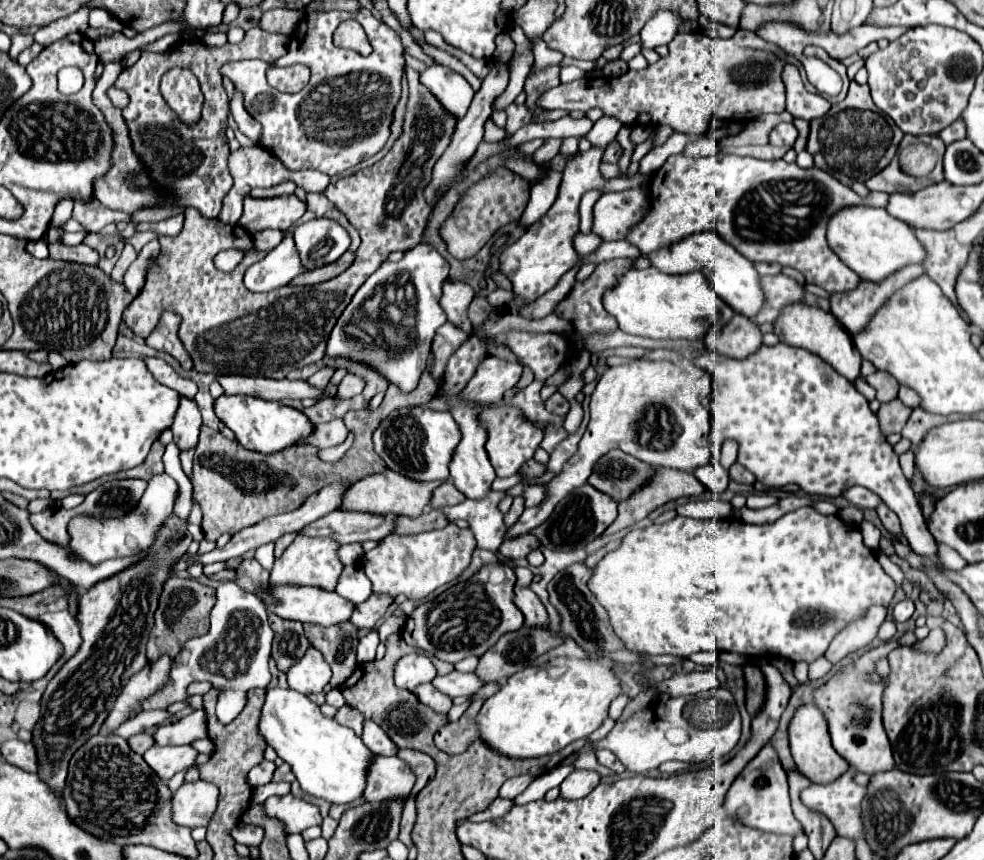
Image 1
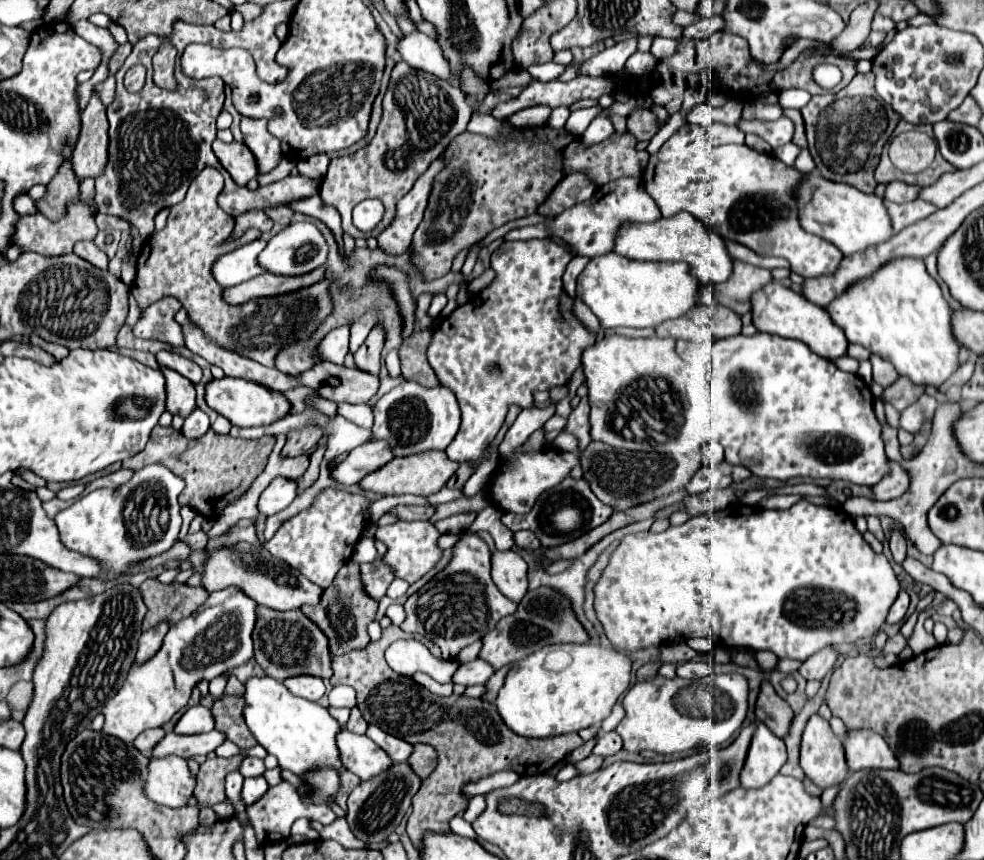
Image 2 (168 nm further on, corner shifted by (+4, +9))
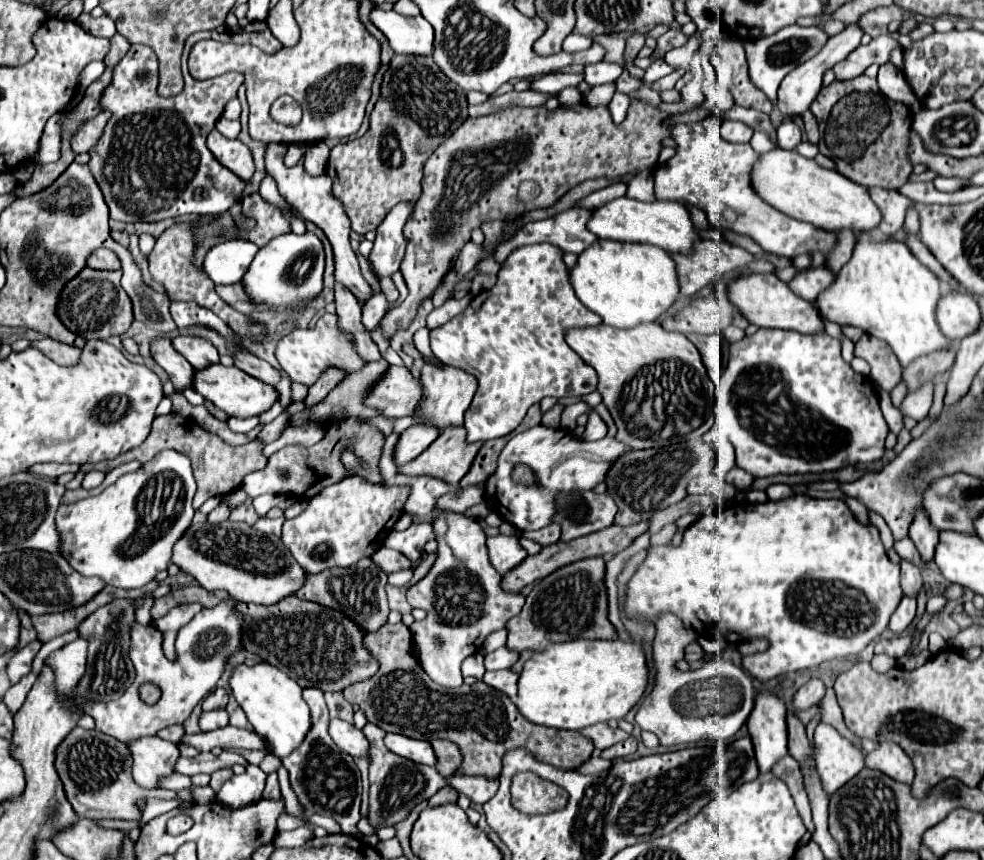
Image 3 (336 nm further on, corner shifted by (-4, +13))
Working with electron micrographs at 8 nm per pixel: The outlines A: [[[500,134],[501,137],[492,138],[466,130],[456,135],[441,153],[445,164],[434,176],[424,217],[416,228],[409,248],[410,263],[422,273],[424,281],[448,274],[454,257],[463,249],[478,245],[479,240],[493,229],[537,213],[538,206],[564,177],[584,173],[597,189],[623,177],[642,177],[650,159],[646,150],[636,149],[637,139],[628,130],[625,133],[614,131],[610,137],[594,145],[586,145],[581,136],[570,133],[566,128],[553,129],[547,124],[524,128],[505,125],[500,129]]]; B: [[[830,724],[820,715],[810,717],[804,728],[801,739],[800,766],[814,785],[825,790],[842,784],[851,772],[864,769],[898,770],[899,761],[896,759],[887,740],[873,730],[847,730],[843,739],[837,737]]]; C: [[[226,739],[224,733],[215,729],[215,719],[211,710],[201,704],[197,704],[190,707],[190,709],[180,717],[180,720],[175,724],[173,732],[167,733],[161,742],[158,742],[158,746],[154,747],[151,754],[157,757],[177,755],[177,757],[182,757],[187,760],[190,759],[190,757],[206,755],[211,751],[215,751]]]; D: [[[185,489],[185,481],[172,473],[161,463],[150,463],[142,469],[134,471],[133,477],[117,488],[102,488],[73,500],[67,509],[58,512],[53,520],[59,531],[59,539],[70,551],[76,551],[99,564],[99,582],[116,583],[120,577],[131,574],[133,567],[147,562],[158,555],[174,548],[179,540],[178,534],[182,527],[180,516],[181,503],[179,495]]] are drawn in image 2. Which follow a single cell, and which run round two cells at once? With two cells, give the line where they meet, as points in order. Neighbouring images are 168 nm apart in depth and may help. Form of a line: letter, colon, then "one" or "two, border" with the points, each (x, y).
A: one
B: two, border (842, 739), (845, 760), (851, 771)
C: two, border (214, 729), (196, 734), (173, 732)
D: one

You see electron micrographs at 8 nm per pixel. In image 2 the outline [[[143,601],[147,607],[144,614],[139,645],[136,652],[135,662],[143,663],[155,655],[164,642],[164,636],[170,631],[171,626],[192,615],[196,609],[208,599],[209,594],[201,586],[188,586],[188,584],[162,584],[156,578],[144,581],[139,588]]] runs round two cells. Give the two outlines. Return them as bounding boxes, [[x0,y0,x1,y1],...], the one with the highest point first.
[[139,578,208,632],[135,620,171,663]]

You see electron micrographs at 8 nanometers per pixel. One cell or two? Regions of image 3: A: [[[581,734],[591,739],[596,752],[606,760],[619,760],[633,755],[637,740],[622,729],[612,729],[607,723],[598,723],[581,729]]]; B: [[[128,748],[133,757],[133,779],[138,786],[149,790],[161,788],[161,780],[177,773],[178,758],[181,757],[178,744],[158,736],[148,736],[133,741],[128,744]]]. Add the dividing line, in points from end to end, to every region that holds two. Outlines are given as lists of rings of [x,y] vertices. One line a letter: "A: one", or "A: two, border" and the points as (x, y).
A: two, border (630, 736), (614, 745), (598, 752)
B: one

